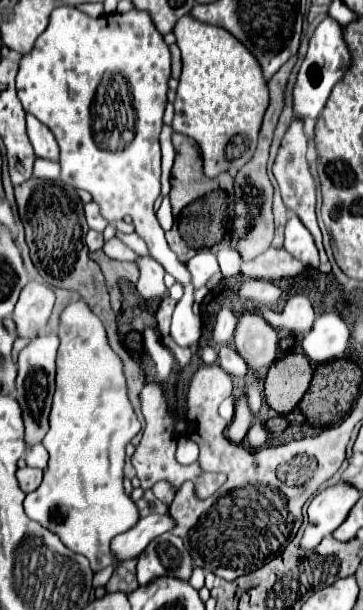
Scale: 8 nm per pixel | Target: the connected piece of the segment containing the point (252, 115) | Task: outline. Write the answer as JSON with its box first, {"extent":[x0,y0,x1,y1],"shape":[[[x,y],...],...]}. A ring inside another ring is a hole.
{"extent":[172,16,270,178],"shape":[[[182,16],[176,22],[174,34],[176,34],[176,44],[182,52],[182,64],[184,64],[180,86],[176,92],[176,102],[174,102],[174,108],[176,108],[174,122],[172,122],[174,132],[186,134],[198,142],[202,150],[202,158],[204,158],[204,174],[208,178],[214,178],[222,170],[230,170],[234,166],[242,168],[256,150],[262,118],[270,102],[270,92],[266,88],[268,80],[262,76],[260,64],[254,60],[254,56],[250,56],[250,50],[238,38],[230,36],[230,32],[222,30],[220,26],[194,20],[194,16]]]}

